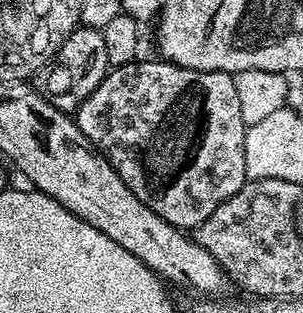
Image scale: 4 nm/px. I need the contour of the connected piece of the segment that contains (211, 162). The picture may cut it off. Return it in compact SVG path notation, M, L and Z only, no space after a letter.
M135 60L123 66L113 67L107 73L105 80L96 88L96 92L92 92L88 100L84 100L84 104L78 106L76 121L80 132L84 132L86 139L110 161L112 168L116 168L120 180L124 180L124 184L128 184L128 188L132 188L135 196L144 200L144 204L148 204L152 212L156 212L173 226L197 228L204 220L208 220L208 216L212 216L212 212L216 212L220 204L224 204L224 200L228 200L228 196L240 192L240 188L248 180L244 168L244 140L247 126L244 124L244 116L240 116L240 96L236 96L234 75L215 70L189 70L165 60L142 61Z

